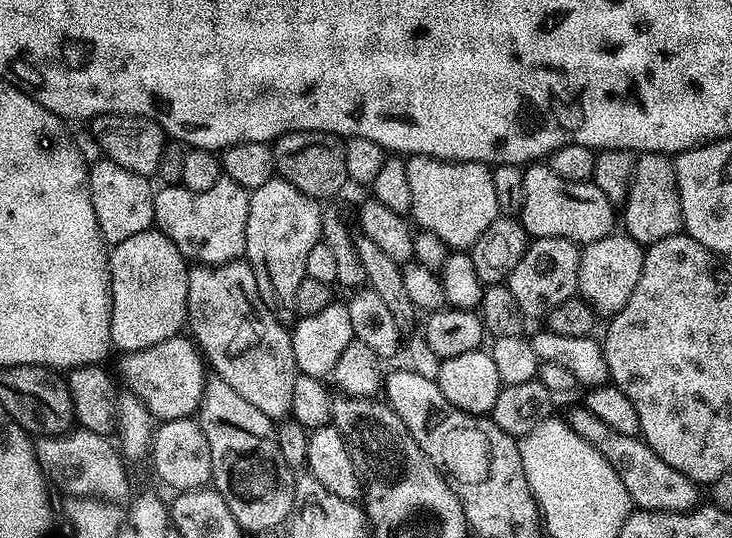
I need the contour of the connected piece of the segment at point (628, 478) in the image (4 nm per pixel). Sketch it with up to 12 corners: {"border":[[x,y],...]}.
{"border":[[582,406],[572,429],[646,512],[691,512],[695,480],[640,436],[618,434]]}

